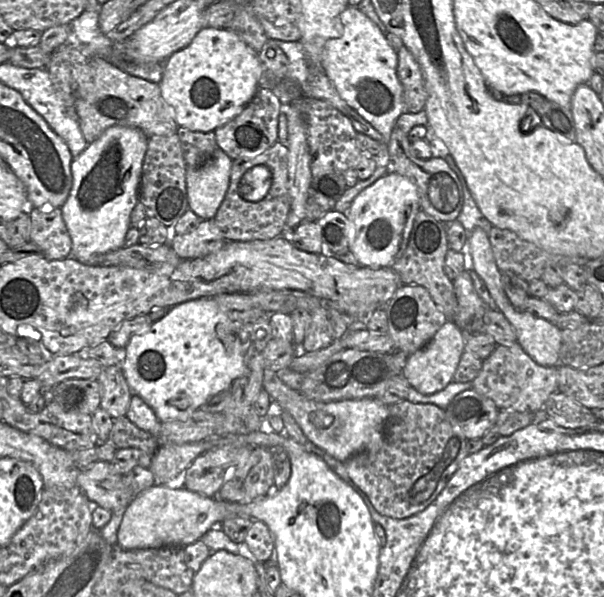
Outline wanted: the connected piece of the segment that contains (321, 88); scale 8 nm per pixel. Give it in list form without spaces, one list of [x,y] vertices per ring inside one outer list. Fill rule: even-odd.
[[[278,40],[277,44],[289,61],[286,77],[290,81],[296,81],[304,95],[329,102],[349,118],[357,132],[384,142],[383,135],[341,98],[321,66],[315,66],[311,62],[300,41]]]

